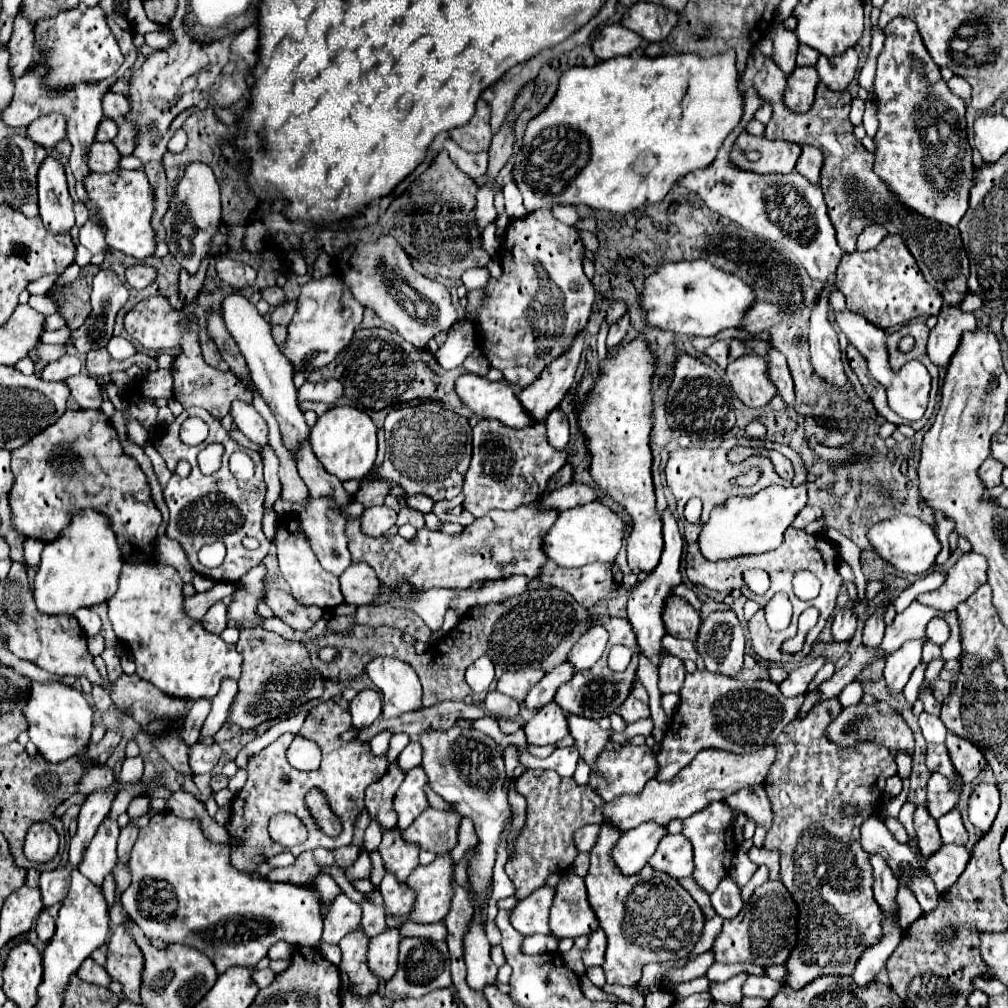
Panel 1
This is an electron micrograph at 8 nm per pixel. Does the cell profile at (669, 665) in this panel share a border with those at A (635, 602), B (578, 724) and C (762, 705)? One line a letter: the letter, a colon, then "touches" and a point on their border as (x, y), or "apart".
A: touches (661, 658)
B: apart
C: touches (682, 682)

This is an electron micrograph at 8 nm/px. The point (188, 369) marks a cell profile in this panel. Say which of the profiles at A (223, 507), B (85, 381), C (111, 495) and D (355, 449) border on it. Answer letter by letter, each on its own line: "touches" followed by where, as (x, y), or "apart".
A: touches (204, 409)
B: apart
C: apart
D: apart

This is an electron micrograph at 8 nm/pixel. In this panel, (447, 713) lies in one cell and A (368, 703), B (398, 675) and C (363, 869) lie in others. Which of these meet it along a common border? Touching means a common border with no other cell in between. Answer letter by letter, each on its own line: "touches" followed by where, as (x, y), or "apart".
A: touches (371, 723)
B: touches (401, 714)
C: apart

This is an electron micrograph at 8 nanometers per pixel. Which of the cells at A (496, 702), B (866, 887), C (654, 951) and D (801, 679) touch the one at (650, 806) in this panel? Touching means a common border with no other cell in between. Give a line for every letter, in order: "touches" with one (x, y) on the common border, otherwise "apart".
A: apart
B: touches (772, 764)
C: touches (614, 824)
D: apart

